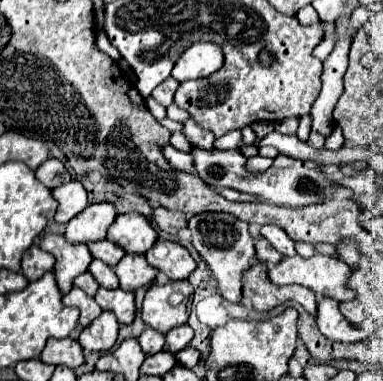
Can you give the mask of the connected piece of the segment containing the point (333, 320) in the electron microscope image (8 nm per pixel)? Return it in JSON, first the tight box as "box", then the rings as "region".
{"box":[317,297,363,343],"region":[[[323,297],[317,307],[317,325],[319,331],[331,341],[355,343],[363,339],[363,333],[355,325],[351,325],[339,311],[339,301],[331,297]]]}

